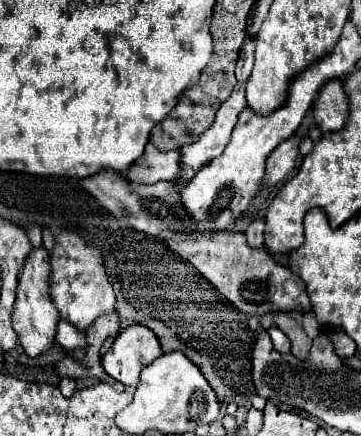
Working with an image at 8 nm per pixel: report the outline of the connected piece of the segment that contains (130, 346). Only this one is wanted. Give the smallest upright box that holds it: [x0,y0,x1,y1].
[102,324,162,388]

